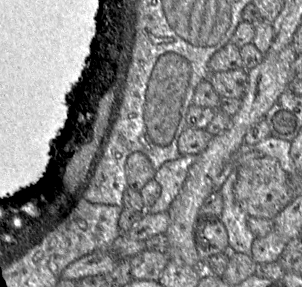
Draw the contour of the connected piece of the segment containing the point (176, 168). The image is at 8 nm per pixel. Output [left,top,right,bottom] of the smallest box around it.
[145,155,197,212]

